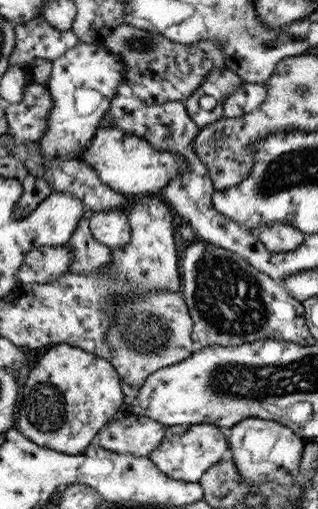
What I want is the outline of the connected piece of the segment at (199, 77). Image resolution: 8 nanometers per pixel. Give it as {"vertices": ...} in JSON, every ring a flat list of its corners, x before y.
{"vertices":[[126,23,116,26,106,37,101,38,101,45,113,55,117,55,123,63,123,83,142,103,152,105,167,101,186,99,203,81,212,68,224,68,223,53,216,43,210,40,183,44,173,42,160,34,132,27]]}

